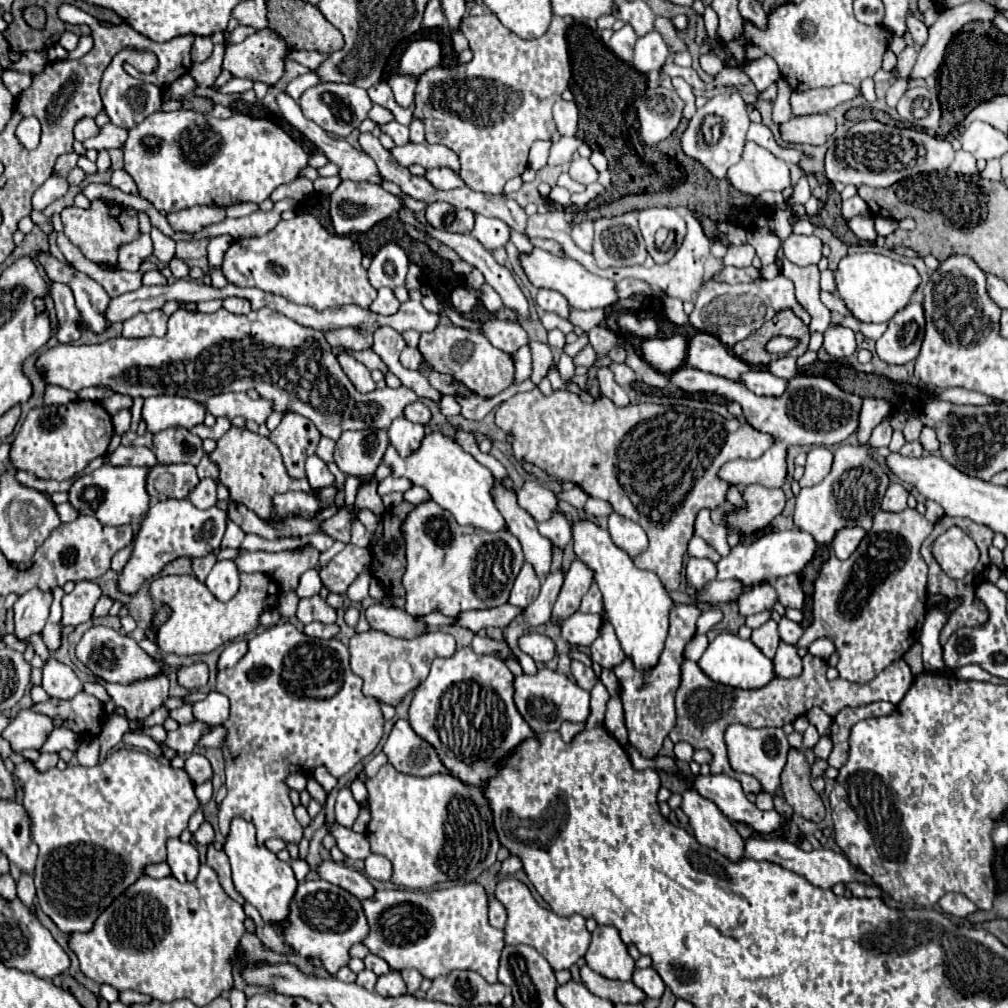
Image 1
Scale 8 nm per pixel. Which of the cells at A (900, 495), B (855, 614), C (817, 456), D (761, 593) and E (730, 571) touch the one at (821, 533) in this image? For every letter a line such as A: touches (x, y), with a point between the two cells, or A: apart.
A: touches (884, 496)
B: touches (872, 521)
C: touches (826, 474)
D: apart
E: touches (808, 533)

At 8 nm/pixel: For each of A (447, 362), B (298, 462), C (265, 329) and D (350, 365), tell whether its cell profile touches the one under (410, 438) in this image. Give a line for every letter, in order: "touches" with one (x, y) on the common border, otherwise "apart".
A: apart
B: apart
C: touches (392, 421)
D: apart

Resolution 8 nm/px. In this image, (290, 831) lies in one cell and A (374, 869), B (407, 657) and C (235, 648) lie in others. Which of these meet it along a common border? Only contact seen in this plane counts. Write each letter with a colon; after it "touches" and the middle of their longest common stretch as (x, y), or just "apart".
A: apart
B: touches (360, 677)
C: touches (238, 660)

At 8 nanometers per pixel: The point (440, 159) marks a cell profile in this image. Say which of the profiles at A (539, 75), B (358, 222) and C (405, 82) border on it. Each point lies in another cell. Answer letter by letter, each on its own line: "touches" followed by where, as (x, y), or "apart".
A: touches (450, 149)
B: apart
C: apart

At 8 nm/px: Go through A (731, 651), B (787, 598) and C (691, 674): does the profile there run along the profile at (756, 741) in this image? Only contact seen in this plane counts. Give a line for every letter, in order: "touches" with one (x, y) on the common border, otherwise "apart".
A: apart
B: apart
C: touches (727, 751)

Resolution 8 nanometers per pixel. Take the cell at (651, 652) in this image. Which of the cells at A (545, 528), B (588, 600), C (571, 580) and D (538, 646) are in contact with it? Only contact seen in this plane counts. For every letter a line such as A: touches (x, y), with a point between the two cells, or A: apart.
A: touches (570, 528)
B: touches (601, 595)
C: touches (588, 567)
D: apart

